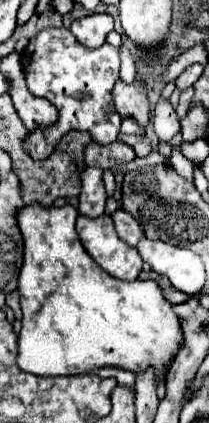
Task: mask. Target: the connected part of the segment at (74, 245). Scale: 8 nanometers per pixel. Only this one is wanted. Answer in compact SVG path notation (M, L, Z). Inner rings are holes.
M28 205L22 207L18 211L18 225L20 231L24 235L24 265L20 269L20 279L18 279L18 293L20 293L20 303L22 303L22 331L18 335L18 365L22 371L38 375L38 377L58 377L58 375L84 375L84 373L98 373L102 367L116 367L116 369L124 369L130 371L134 375L146 371L148 367L152 367L156 371L156 379L164 381L164 375L168 373L168 367L172 365L180 345L182 345L182 329L180 329L180 319L176 317L176 313L172 311L172 303L164 297L162 289L158 287L156 281L148 279L148 281L120 281L112 275L108 275L106 271L102 271L96 261L92 261L92 257L88 257L86 249L80 245L80 239L76 237L76 223L78 211L72 205L66 205L64 209L40 209L40 205Z

